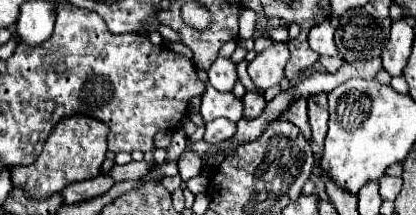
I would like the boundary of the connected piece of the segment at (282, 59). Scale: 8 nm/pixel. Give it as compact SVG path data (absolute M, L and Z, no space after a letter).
M272 42L270 48L262 50L250 64L248 74L256 88L268 90L272 86L282 84L284 80L284 66L290 58L286 42Z

